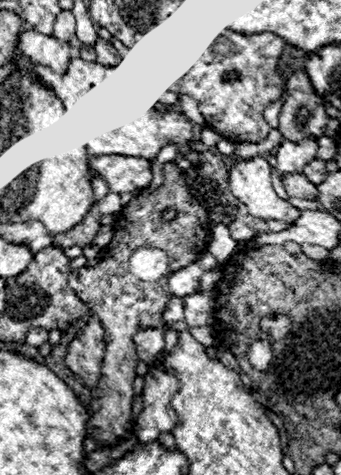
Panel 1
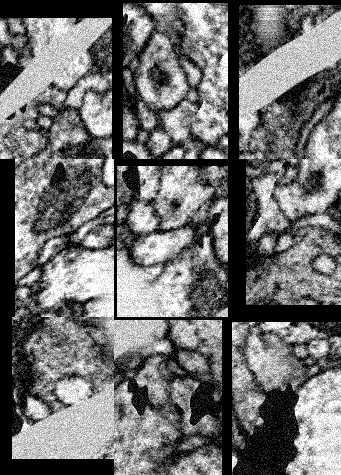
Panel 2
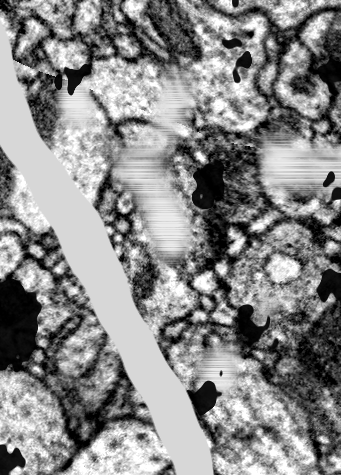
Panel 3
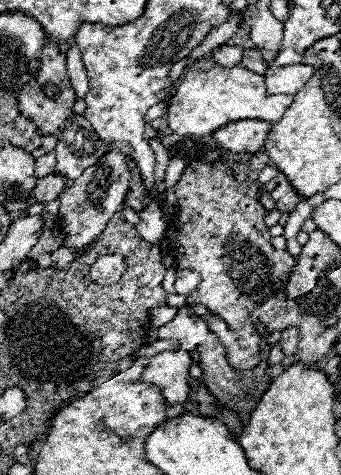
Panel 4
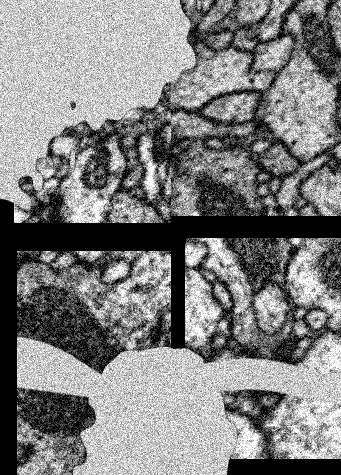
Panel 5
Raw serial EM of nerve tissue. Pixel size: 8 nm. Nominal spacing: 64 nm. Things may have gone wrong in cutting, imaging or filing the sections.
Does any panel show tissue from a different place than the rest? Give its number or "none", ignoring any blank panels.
none

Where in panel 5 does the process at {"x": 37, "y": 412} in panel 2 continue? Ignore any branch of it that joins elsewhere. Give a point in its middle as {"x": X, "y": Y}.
{"x": 192, "y": 252}

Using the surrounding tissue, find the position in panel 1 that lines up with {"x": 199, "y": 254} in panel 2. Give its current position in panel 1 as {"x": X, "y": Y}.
{"x": 24, "y": 59}

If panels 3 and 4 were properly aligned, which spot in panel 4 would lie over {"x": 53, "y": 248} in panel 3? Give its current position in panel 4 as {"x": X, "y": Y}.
{"x": 296, "y": 218}

